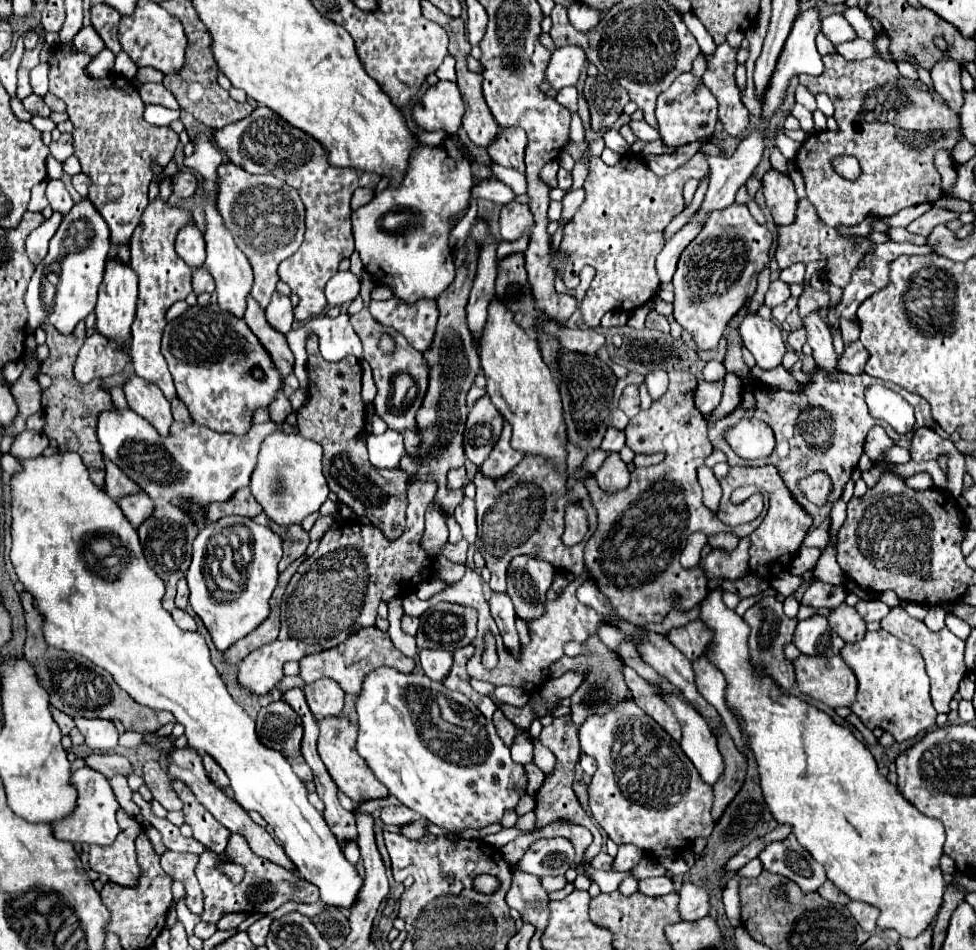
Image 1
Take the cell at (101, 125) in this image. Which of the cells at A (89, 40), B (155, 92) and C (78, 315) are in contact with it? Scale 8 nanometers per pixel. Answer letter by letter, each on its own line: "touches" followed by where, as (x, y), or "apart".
A: touches (84, 52)
B: touches (140, 96)
C: touches (102, 218)

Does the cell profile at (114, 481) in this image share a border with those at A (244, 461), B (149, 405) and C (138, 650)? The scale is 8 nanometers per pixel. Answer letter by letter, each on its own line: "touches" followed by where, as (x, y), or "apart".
A: touches (123, 472)
B: apart
C: touches (109, 495)

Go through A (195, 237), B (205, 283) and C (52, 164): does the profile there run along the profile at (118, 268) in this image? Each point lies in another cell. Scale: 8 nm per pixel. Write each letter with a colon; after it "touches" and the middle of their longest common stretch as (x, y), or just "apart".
A: apart
B: apart
C: apart

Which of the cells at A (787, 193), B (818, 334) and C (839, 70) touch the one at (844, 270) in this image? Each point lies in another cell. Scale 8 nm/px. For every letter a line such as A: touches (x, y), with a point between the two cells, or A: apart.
A: touches (795, 216)
B: apart
C: touches (818, 213)

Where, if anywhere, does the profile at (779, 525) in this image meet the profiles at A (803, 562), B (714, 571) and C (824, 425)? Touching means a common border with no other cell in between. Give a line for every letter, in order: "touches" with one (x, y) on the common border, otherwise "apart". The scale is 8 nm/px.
A: touches (792, 558)
B: touches (748, 555)
C: touches (788, 490)

